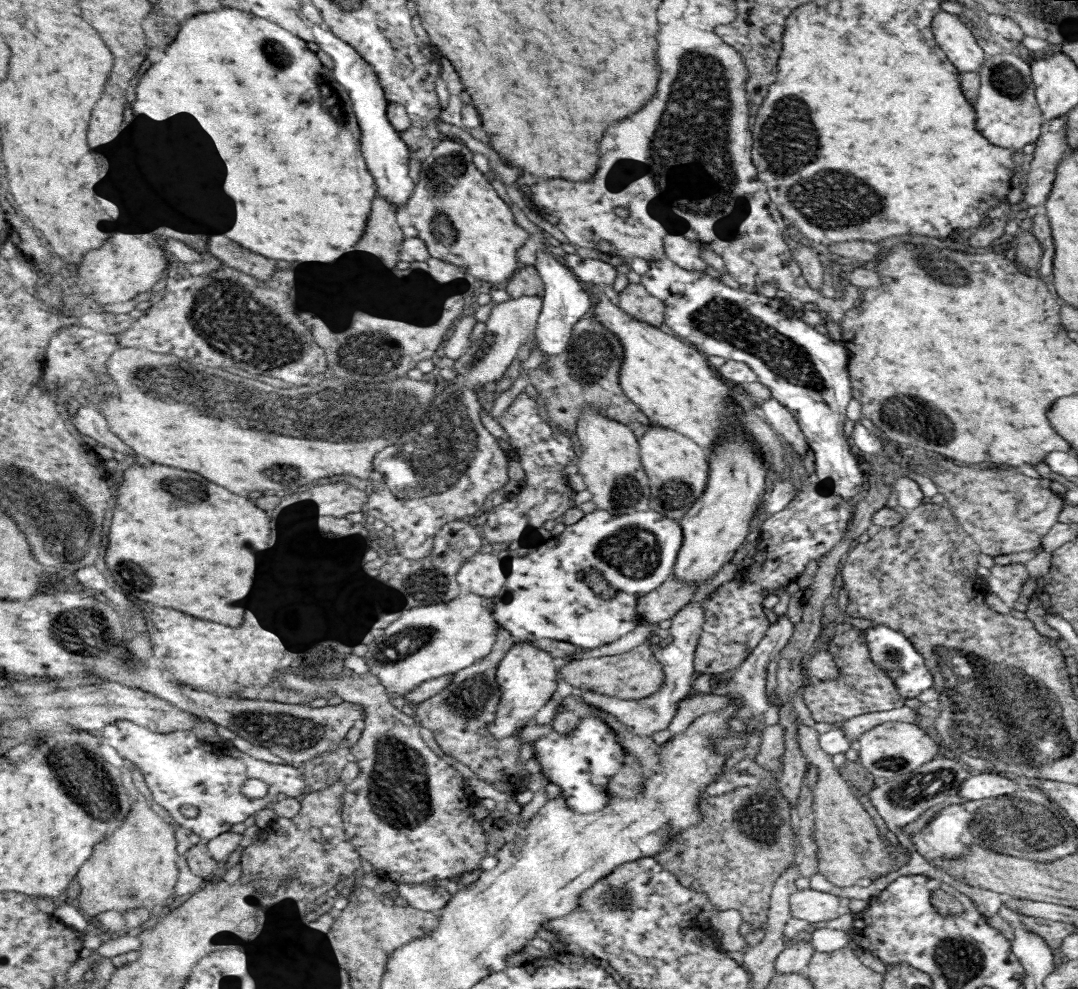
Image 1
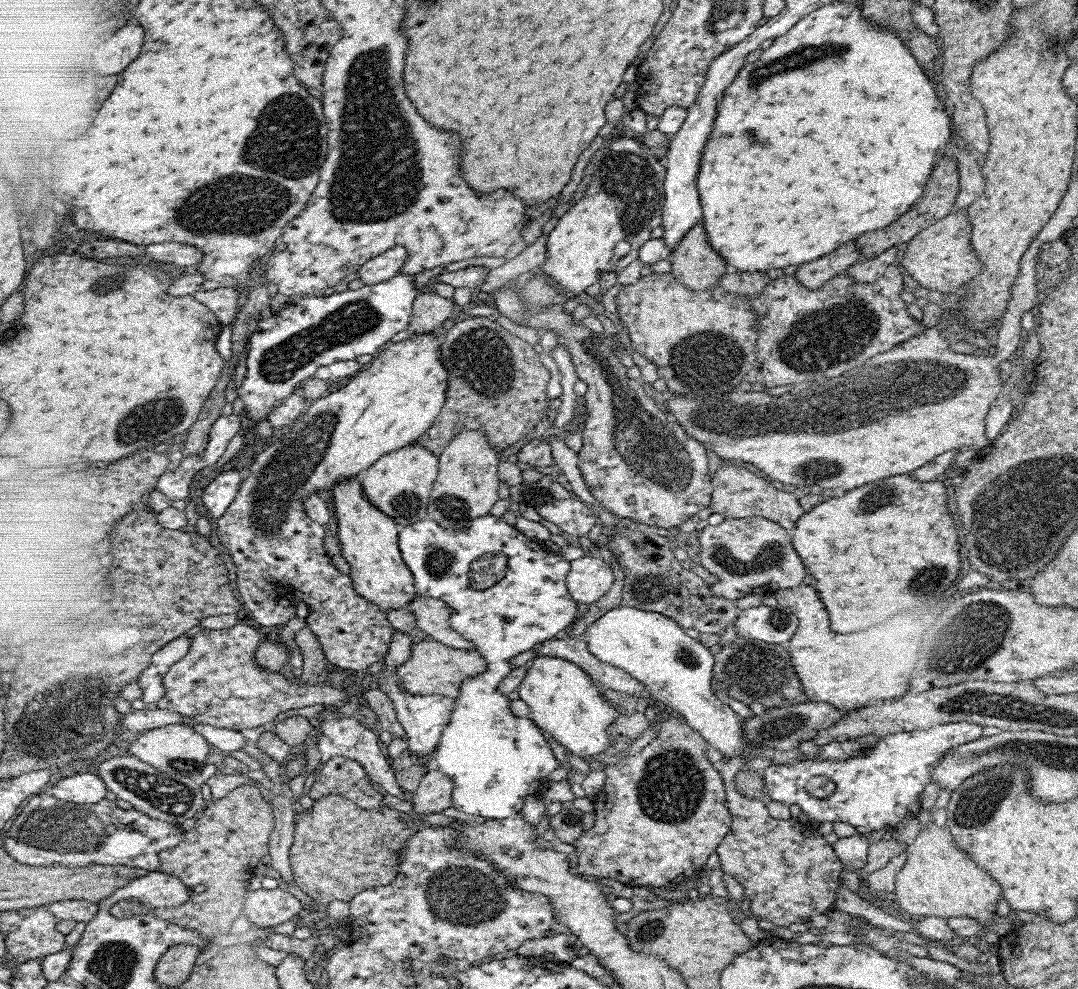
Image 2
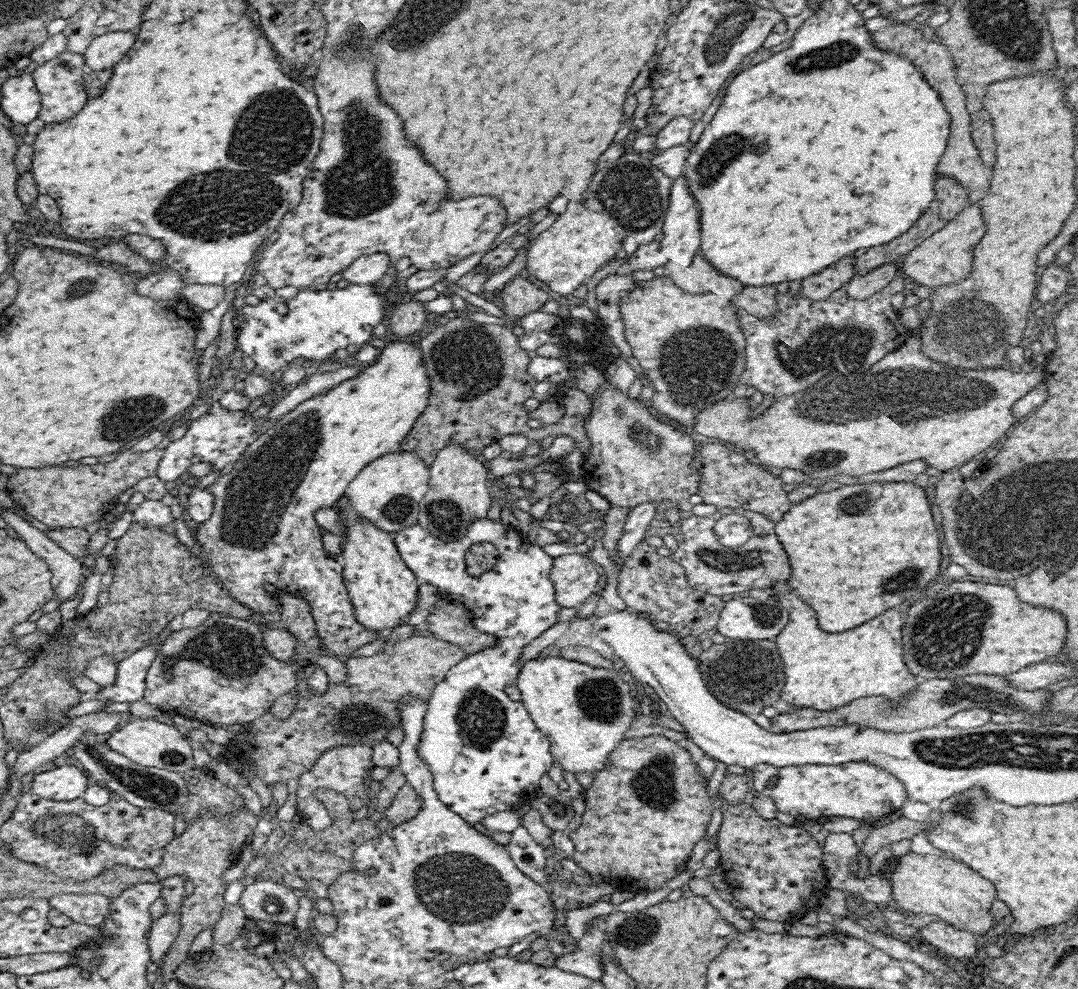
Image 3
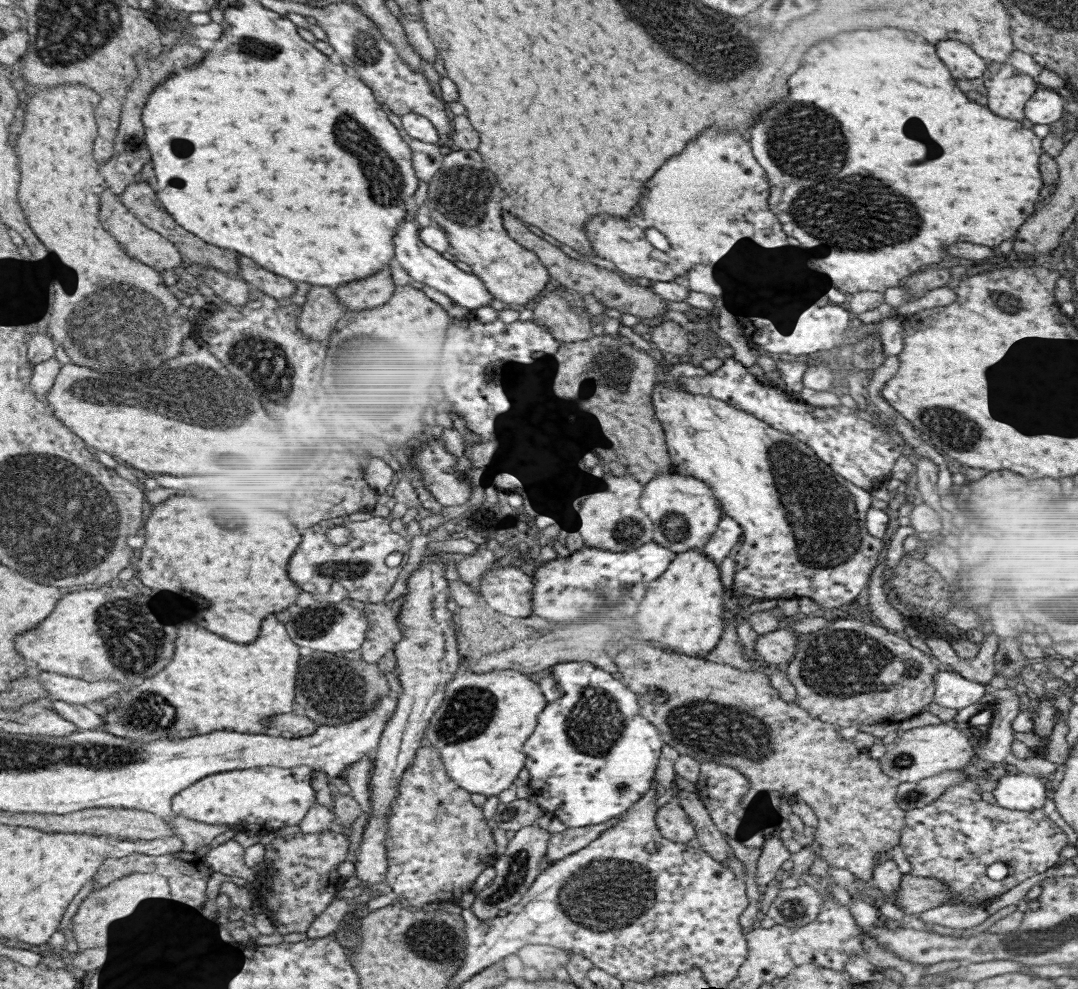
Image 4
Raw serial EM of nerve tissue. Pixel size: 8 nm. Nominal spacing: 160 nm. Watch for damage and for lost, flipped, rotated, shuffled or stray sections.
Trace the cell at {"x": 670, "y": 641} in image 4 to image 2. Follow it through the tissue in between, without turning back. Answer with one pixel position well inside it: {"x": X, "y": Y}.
{"x": 370, "y": 541}

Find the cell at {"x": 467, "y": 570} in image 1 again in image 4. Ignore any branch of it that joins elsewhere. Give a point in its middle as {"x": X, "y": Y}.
{"x": 512, "y": 593}

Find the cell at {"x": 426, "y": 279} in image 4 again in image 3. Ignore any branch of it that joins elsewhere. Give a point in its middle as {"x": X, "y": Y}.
{"x": 680, "y": 225}

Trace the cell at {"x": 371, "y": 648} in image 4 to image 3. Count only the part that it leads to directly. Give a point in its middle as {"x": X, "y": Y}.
{"x": 651, "y": 584}

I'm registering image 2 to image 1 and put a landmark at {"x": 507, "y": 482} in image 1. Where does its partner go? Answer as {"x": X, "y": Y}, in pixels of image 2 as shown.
{"x": 570, "y": 482}

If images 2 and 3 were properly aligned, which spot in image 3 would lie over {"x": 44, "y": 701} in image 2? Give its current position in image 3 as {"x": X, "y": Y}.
{"x": 36, "y": 695}

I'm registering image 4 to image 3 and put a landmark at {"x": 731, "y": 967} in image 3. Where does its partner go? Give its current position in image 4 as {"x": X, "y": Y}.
{"x": 338, "y": 973}

